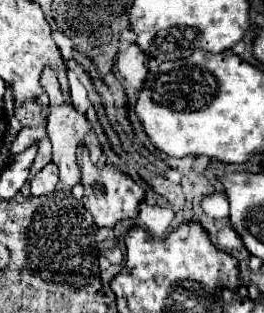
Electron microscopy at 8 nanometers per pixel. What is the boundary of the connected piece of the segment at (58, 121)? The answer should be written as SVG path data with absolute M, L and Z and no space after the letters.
M44 67L40 83L42 83L44 91L46 91L48 97L50 97L50 113L48 113L48 137L50 137L50 140L45 139L38 143L38 152L31 166L28 181L20 190L24 197L31 195L30 181L34 178L34 175L46 164L50 163L51 159L52 163L56 163L58 169L60 169L60 181L62 181L64 189L72 189L74 183L80 181L80 167L78 167L78 163L76 163L76 147L78 147L80 141L86 143L86 147L88 147L88 151L90 151L90 159L94 159L94 163L98 163L98 157L100 157L100 153L102 153L98 135L96 135L96 131L92 129L90 121L86 119L86 113L80 113L80 111L74 107L72 101L70 101L70 103L64 101L64 95L62 95L62 91L60 91L60 83L58 83L58 79L56 79L56 71L54 71L52 67Z

